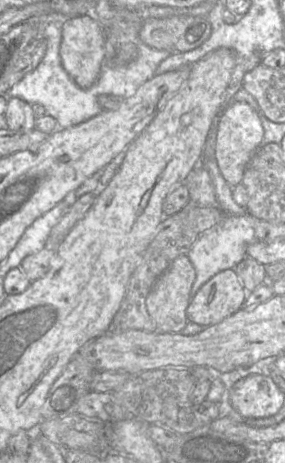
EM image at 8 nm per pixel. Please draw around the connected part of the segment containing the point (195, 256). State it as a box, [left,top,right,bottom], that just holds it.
[186,212,260,299]

